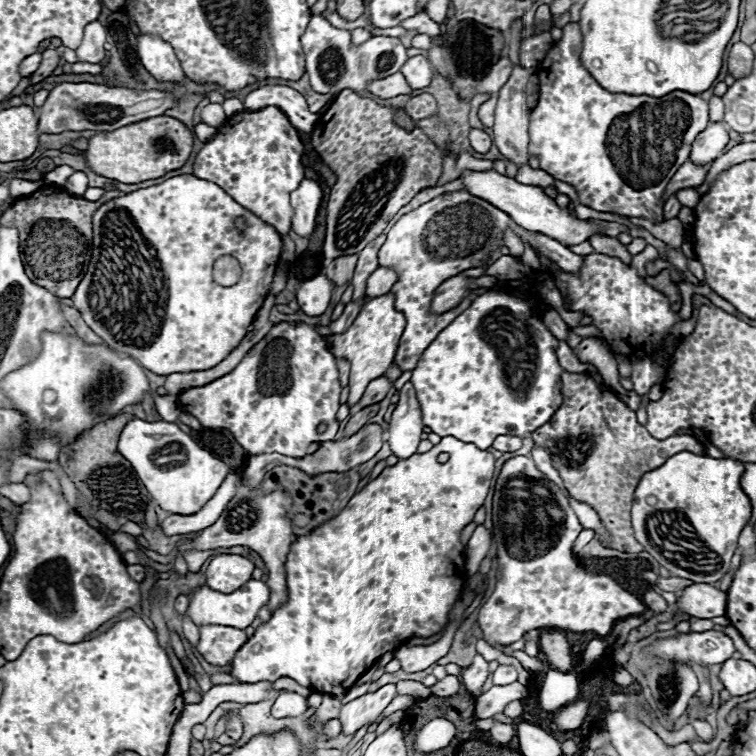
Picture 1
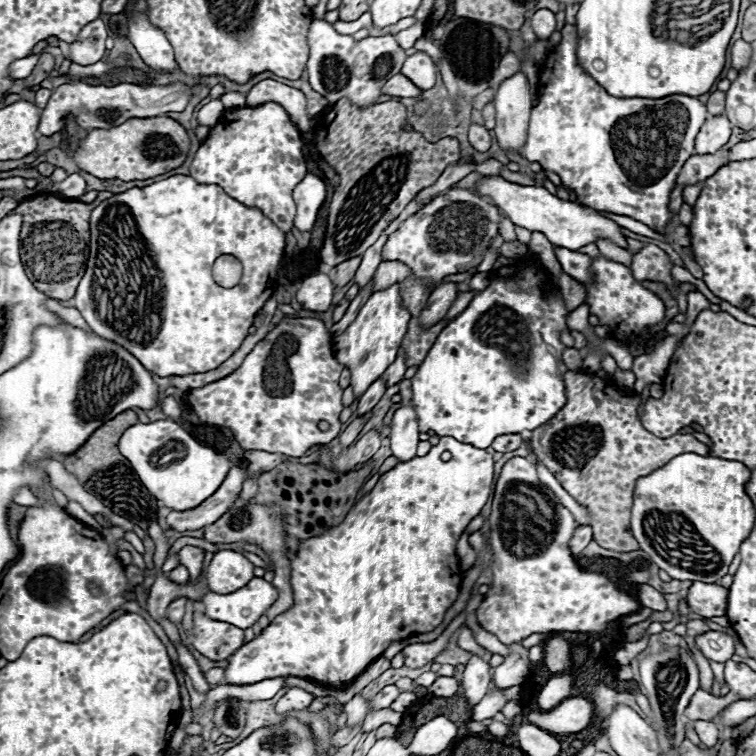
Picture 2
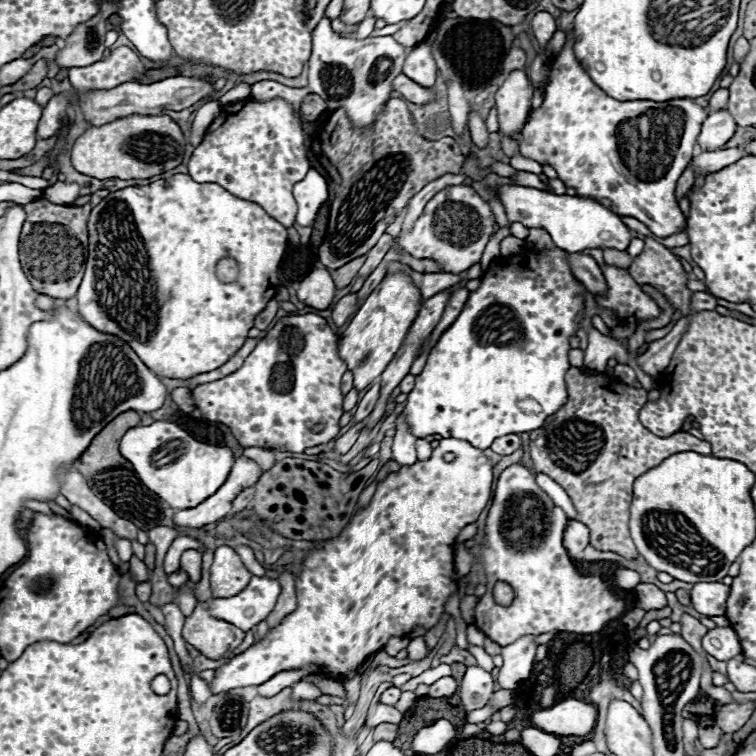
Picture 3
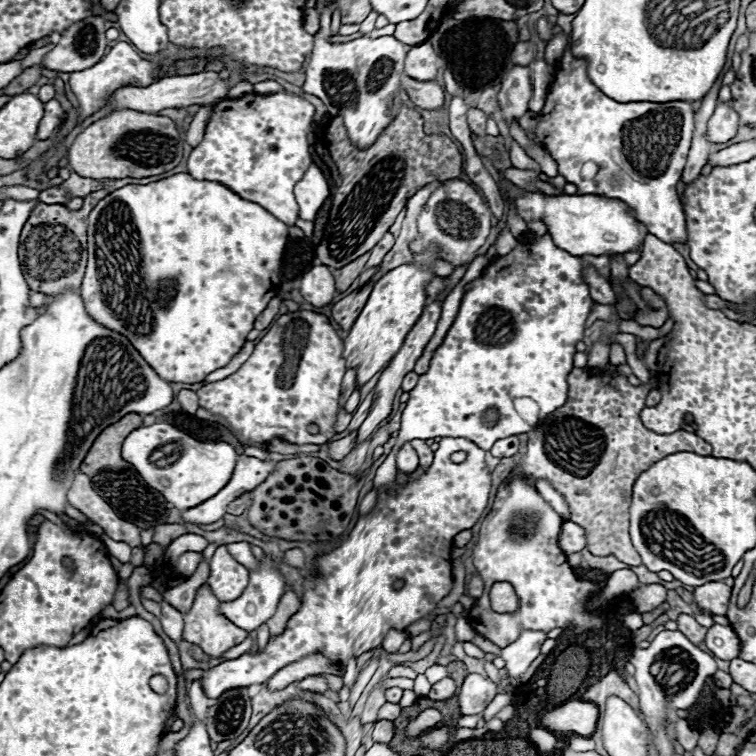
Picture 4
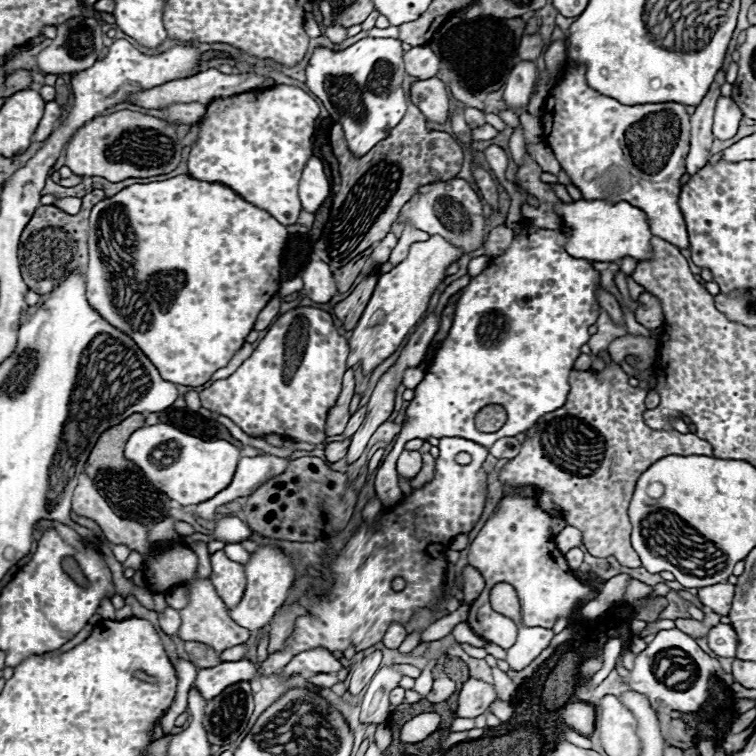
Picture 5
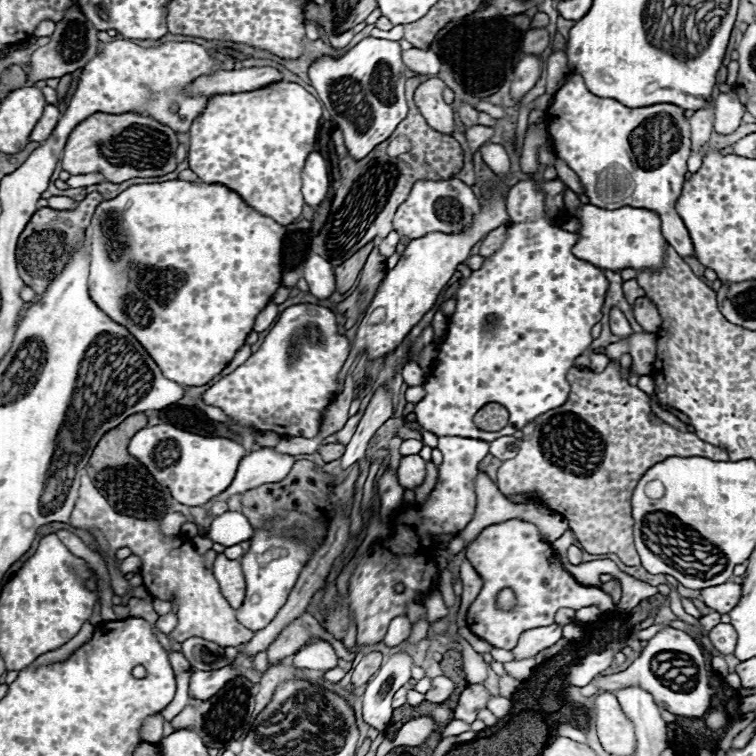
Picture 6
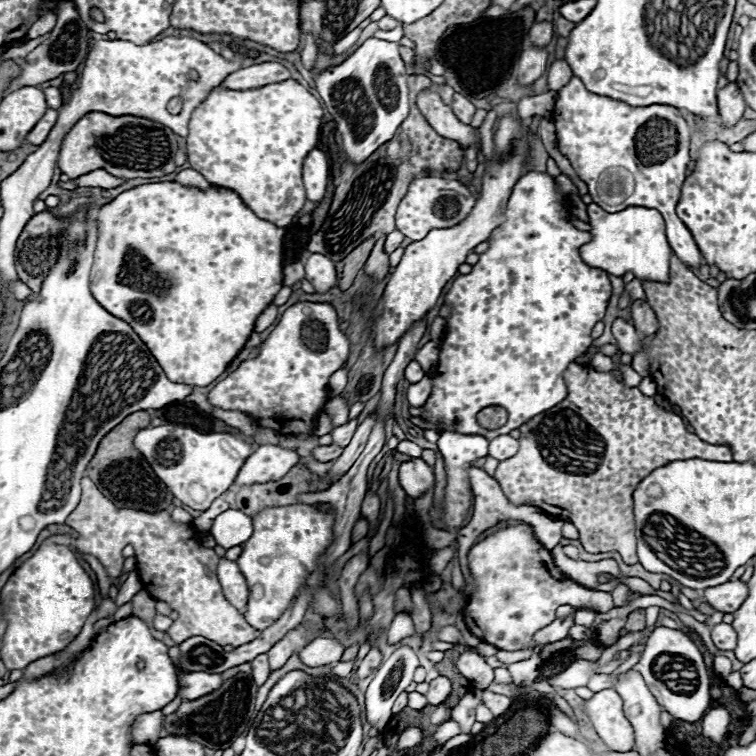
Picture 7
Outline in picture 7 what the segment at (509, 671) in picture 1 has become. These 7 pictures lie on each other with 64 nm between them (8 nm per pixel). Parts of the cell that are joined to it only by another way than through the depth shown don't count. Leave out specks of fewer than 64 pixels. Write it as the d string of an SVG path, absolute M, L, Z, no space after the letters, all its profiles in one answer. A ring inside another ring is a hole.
M574 616L556 618L552 624L542 628L542 632L538 632L534 636L534 646L538 646L538 644L552 644L552 642L558 642L558 640L566 638L568 630L572 628L572 624L574 624Z

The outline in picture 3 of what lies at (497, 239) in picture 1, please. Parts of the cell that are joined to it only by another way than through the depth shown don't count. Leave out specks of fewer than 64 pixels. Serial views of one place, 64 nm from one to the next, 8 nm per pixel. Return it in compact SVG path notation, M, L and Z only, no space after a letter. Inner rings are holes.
M456 184L456 186L448 186L444 190L440 190L424 208L422 216L416 220L414 230L408 234L402 234L398 238L398 244L412 254L414 258L432 258L436 260L440 266L444 266L444 272L464 272L468 270L472 264L480 262L480 256L484 252L484 246L488 244L490 236L494 234L494 214L488 206L488 202L484 202L472 186L466 184ZM568 254L570 264L574 264L574 276L588 288L590 294L594 296L604 296L606 294L606 280L600 270L600 266L584 254Z

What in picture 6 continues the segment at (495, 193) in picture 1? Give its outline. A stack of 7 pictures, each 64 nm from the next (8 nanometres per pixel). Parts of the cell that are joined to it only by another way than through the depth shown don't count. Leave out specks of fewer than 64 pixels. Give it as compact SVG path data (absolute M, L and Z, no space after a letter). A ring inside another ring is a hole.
M584 204L574 216L582 228L578 230L580 240L574 246L574 254L598 268L620 272L624 268L640 270L660 270L664 266L666 240L660 230L660 218L656 212L646 208L624 206L618 210L604 210L594 204Z

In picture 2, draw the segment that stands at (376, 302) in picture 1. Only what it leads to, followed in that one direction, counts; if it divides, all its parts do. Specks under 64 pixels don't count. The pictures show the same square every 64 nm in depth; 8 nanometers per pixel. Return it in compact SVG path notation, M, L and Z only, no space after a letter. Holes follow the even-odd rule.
M400 282L374 292L368 302L360 308L356 320L334 338L334 354L340 364L344 364L352 372L352 388L356 398L366 392L366 388L382 376L382 372L394 362L398 348L402 344L402 338L408 330L412 314L408 308L402 306L402 294L400 294Z

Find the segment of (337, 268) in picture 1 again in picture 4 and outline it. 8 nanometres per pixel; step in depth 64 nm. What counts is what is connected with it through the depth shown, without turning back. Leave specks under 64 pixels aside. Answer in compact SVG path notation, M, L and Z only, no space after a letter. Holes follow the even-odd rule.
M366 252L366 254L360 256L358 260L354 260L354 262L346 264L344 268L338 268L338 270L332 272L334 278L336 278L336 288L338 288L338 292L344 292L344 290L350 288L350 284L352 284L352 282L360 276L360 272L364 270L364 264L366 264L368 256L370 256L370 254Z

